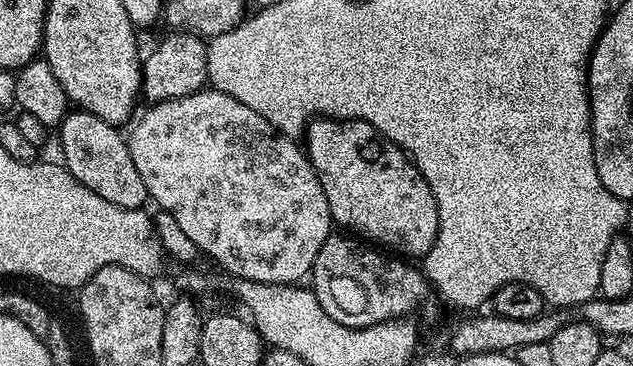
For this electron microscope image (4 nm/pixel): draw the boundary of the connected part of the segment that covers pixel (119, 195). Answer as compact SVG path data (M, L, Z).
M81 109L67 110L62 118L60 132L62 131L61 162L66 170L76 177L96 197L104 197L104 201L112 201L120 209L142 209L148 203L146 186L140 178L140 169L132 165L132 153L127 136L122 135L117 126L108 121L100 121L92 113Z

